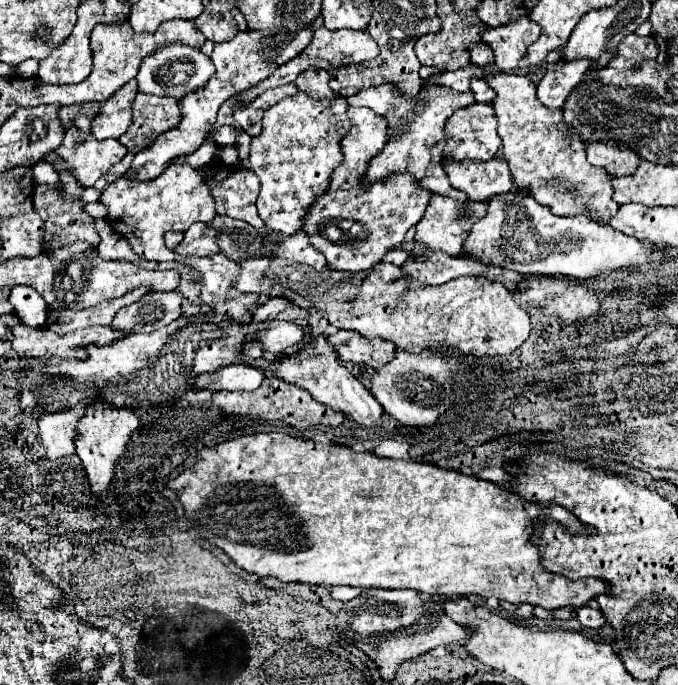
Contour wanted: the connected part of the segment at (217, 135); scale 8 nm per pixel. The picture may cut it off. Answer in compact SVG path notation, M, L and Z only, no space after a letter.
M222 125L214 131L214 141L218 145L236 145L236 137L240 135L240 129L234 125Z

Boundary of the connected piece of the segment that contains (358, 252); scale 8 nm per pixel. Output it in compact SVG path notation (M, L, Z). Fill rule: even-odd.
M350 107L348 119L352 121L350 131L342 137L342 163L332 171L328 189L308 207L302 223L304 231L312 237L312 245L324 253L328 267L336 271L364 271L382 261L382 257L396 245L402 243L406 231L418 223L430 191L410 179L390 179L386 183L374 183L374 187L358 187L366 163L386 145L386 119L368 107ZM340 221L352 223L350 229L342 229Z

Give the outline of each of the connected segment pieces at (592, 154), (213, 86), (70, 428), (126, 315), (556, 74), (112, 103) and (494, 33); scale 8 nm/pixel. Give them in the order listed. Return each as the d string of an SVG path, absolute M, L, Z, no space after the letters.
M586 141L584 143L586 155L588 155L588 163L590 165L598 165L604 167L610 175L614 177L622 177L622 175L634 175L638 165L640 165L640 157L636 155L636 151L632 149L618 149L612 143L596 143L596 141Z
M304 27L294 35L282 35L282 33L262 35L256 31L246 31L238 37L234 37L232 41L216 43L216 47L210 55L210 59L216 67L216 73L202 87L198 87L198 91L184 95L184 99L180 101L180 107L184 113L182 123L178 127L172 127L170 131L160 133L152 145L140 149L138 155L134 155L128 177L136 179L136 181L150 181L150 179L158 177L174 159L180 159L180 157L184 159L184 157L192 155L202 145L210 125L214 125L214 121L216 121L216 113L218 113L220 105L230 95L248 91L250 87L258 85L262 79L270 77L270 73L276 67L294 59L294 55L298 55L310 43L310 39L312 39L312 29Z
M74 407L74 411L40 417L40 421L38 421L40 443L46 449L46 459L54 461L54 459L76 453L74 437L78 433L78 421L84 413L86 413L86 407Z
M176 291L146 293L142 299L116 313L112 329L124 333L152 333L162 329L180 317L180 301L182 297Z
M576 59L576 61L562 61L544 73L544 77L538 83L538 99L550 107L560 109L570 95L570 91L582 81L582 77L590 71L594 63L592 59Z
M134 79L122 85L104 105L102 113L92 121L92 133L96 139L118 139L132 125L132 103L138 85Z
M520 17L520 19L512 21L512 23L504 25L504 27L496 27L496 29L486 31L486 45L494 51L494 63L496 63L496 67L498 67L500 71L510 71L510 69L518 67L518 61L524 57L526 47L528 47L534 39L538 39L538 35L540 35L538 23L534 23L534 21L528 19L528 17Z

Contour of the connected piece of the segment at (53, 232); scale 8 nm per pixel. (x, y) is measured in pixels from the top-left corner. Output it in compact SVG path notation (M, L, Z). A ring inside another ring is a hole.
M46 187L34 189L34 209L44 219L42 251L52 253L68 243L98 243L94 219L82 211L82 201L62 201Z

